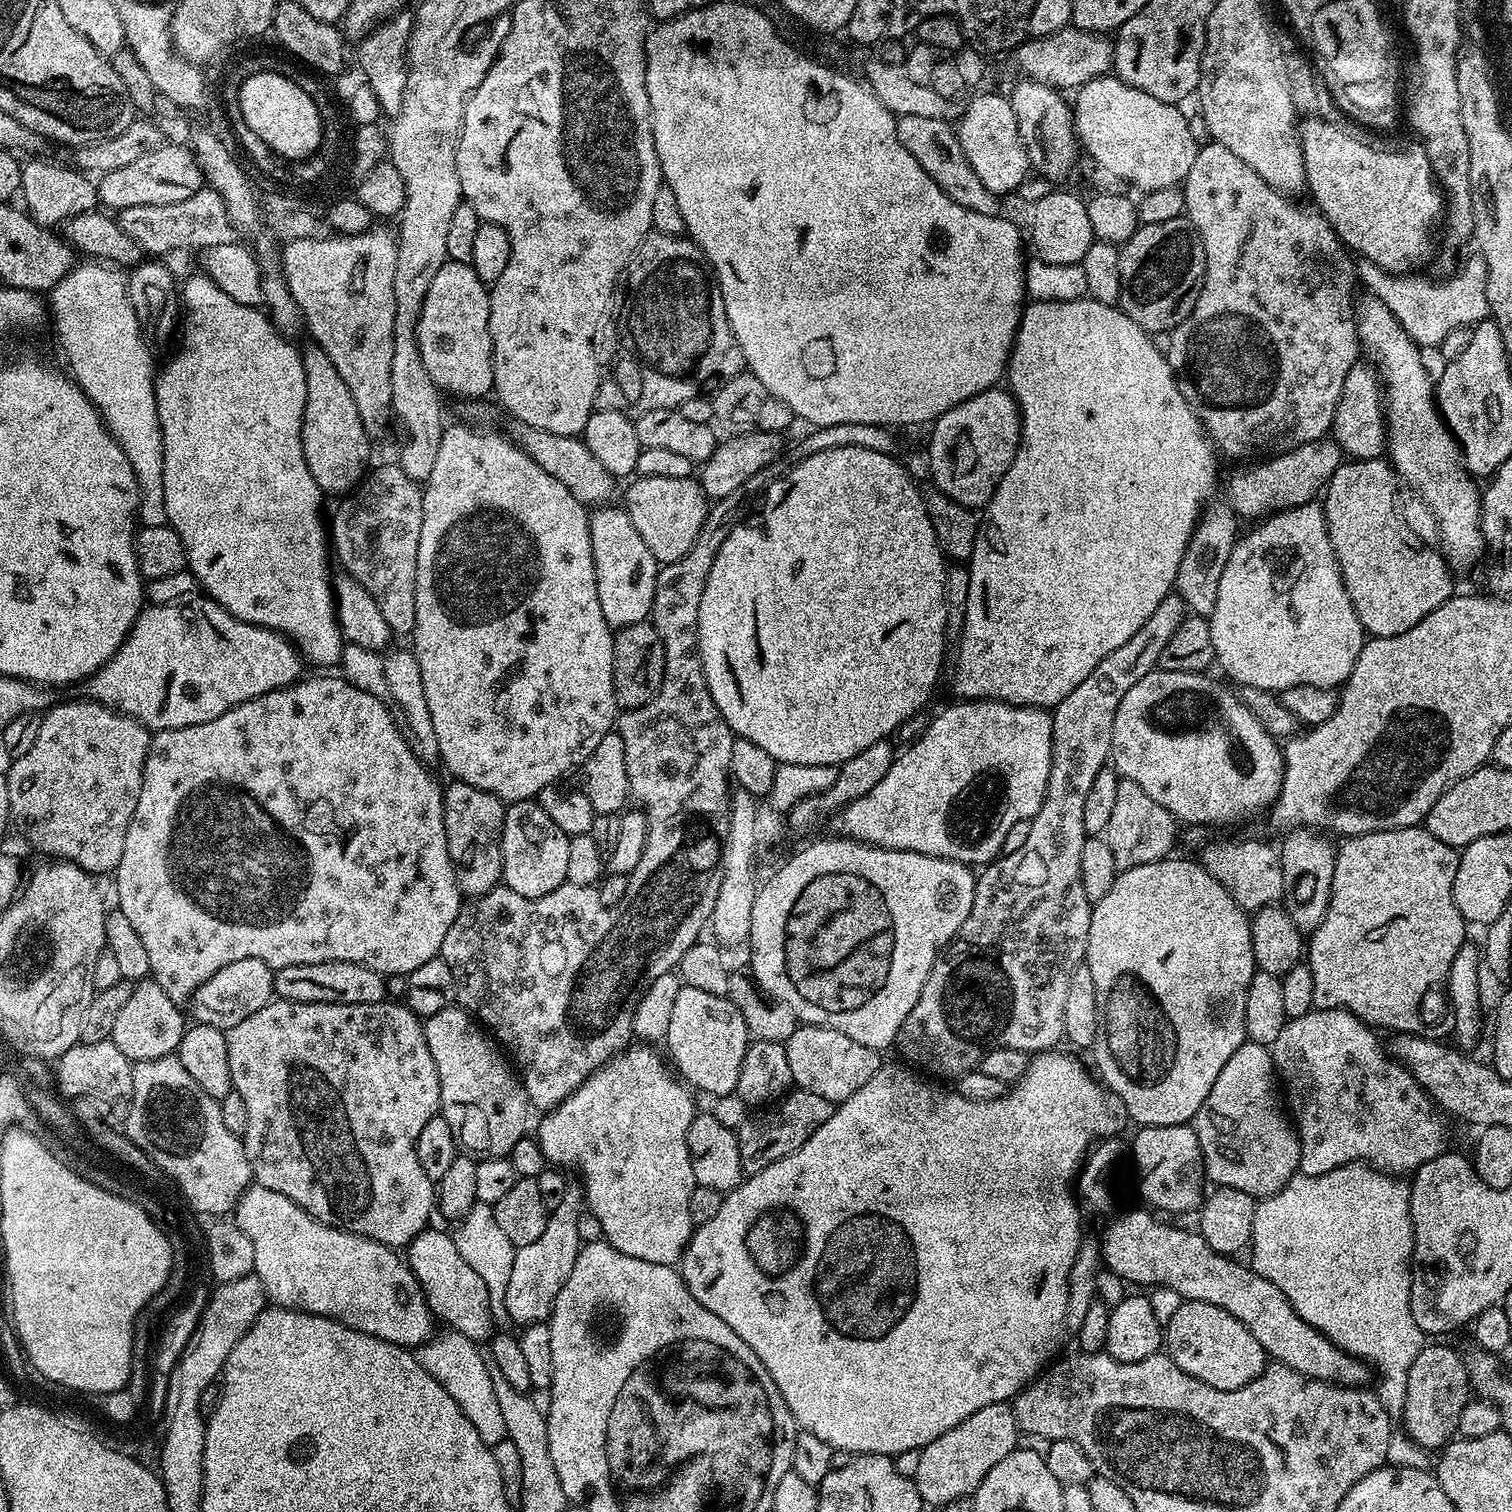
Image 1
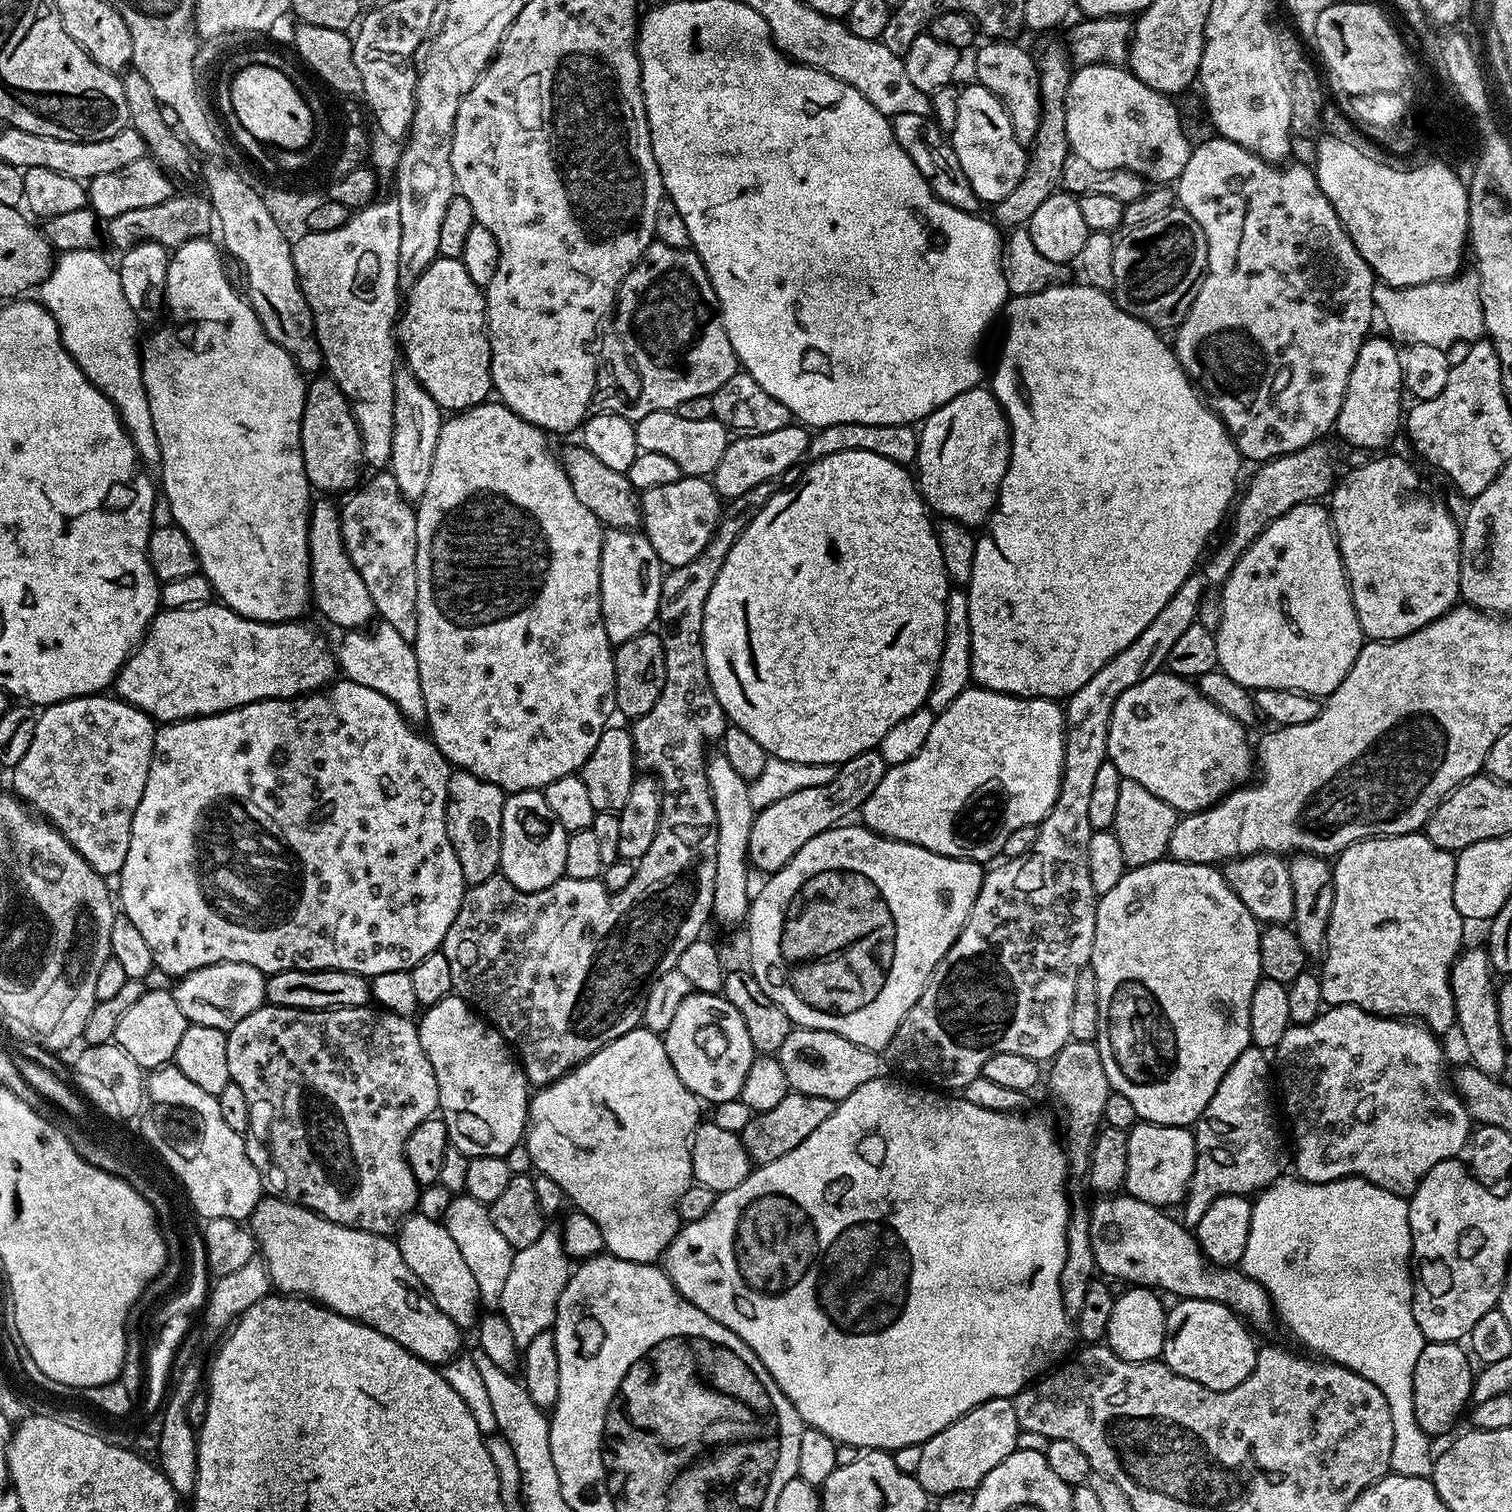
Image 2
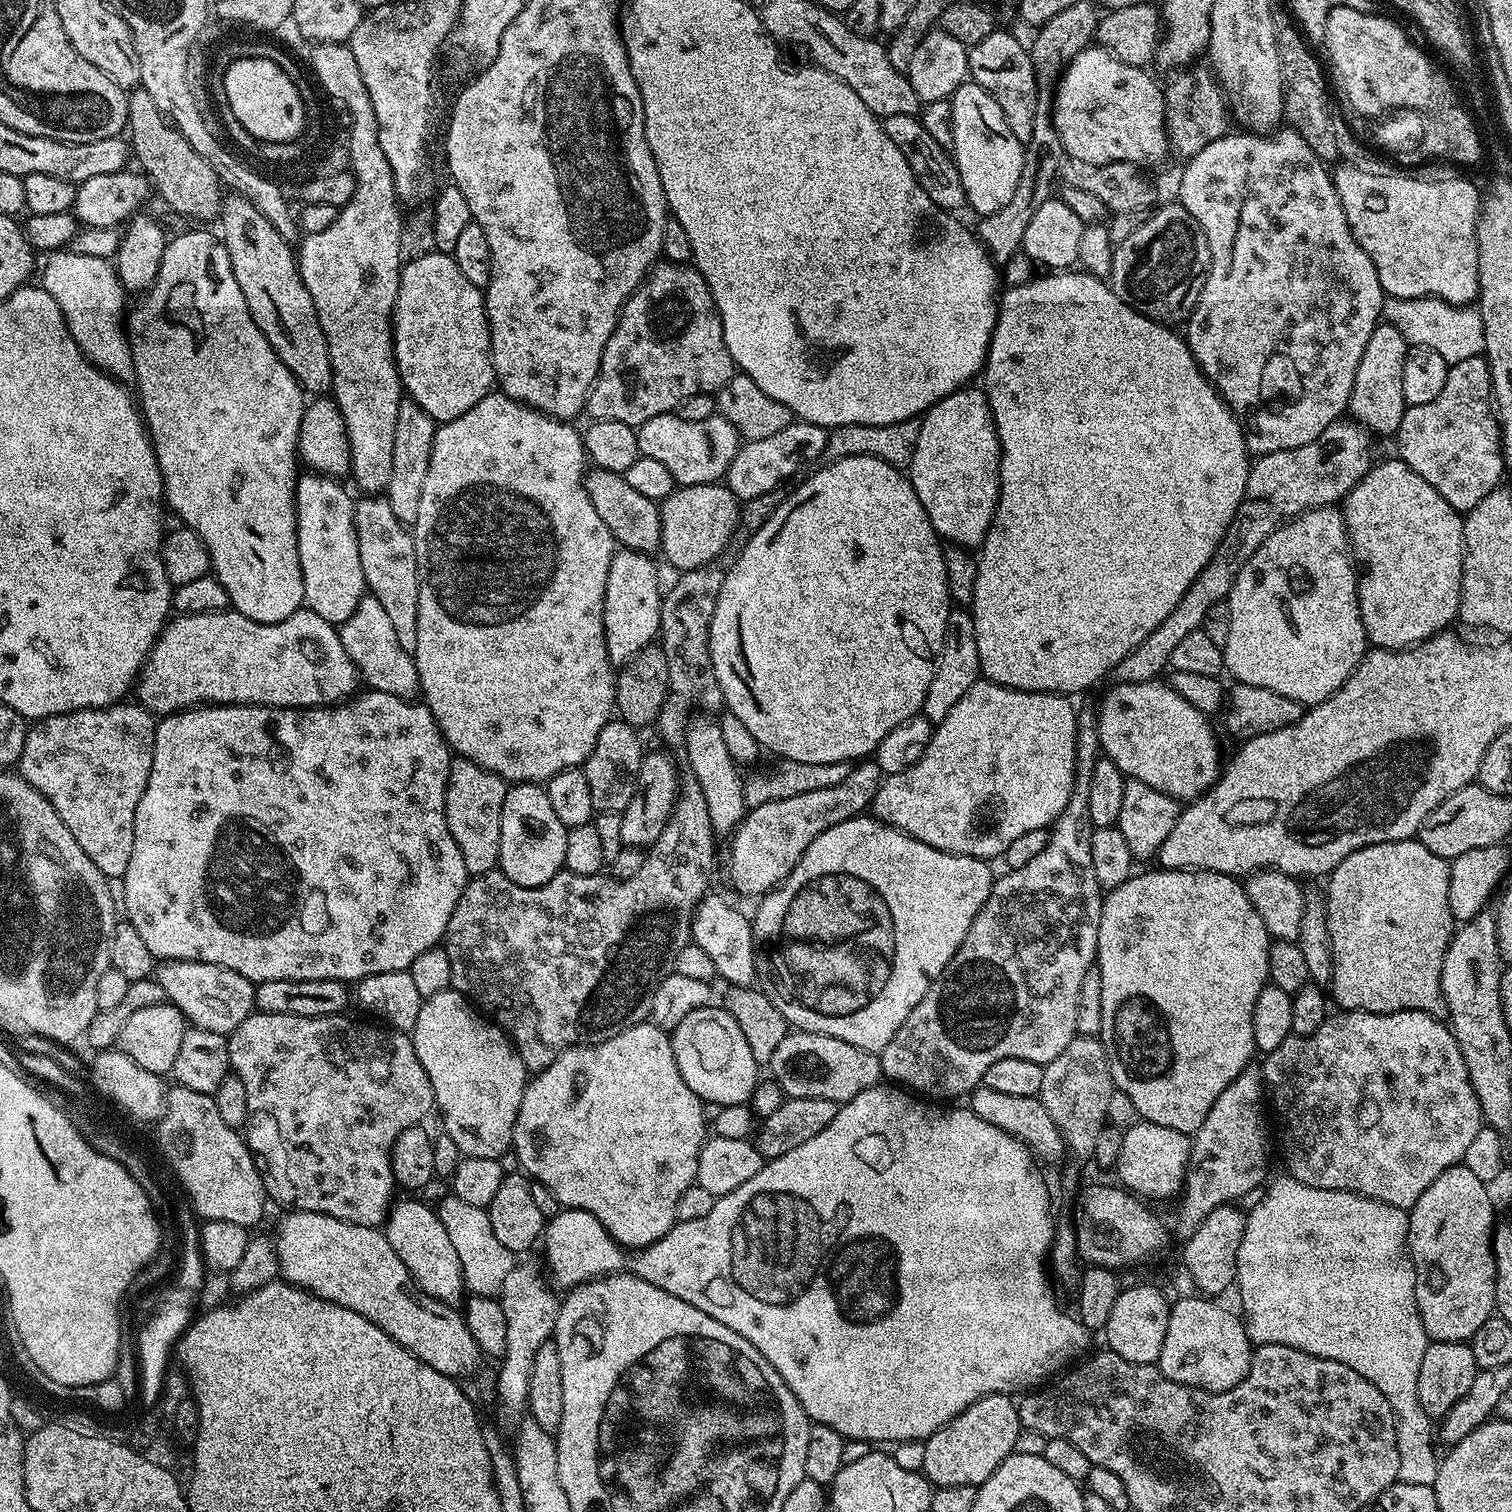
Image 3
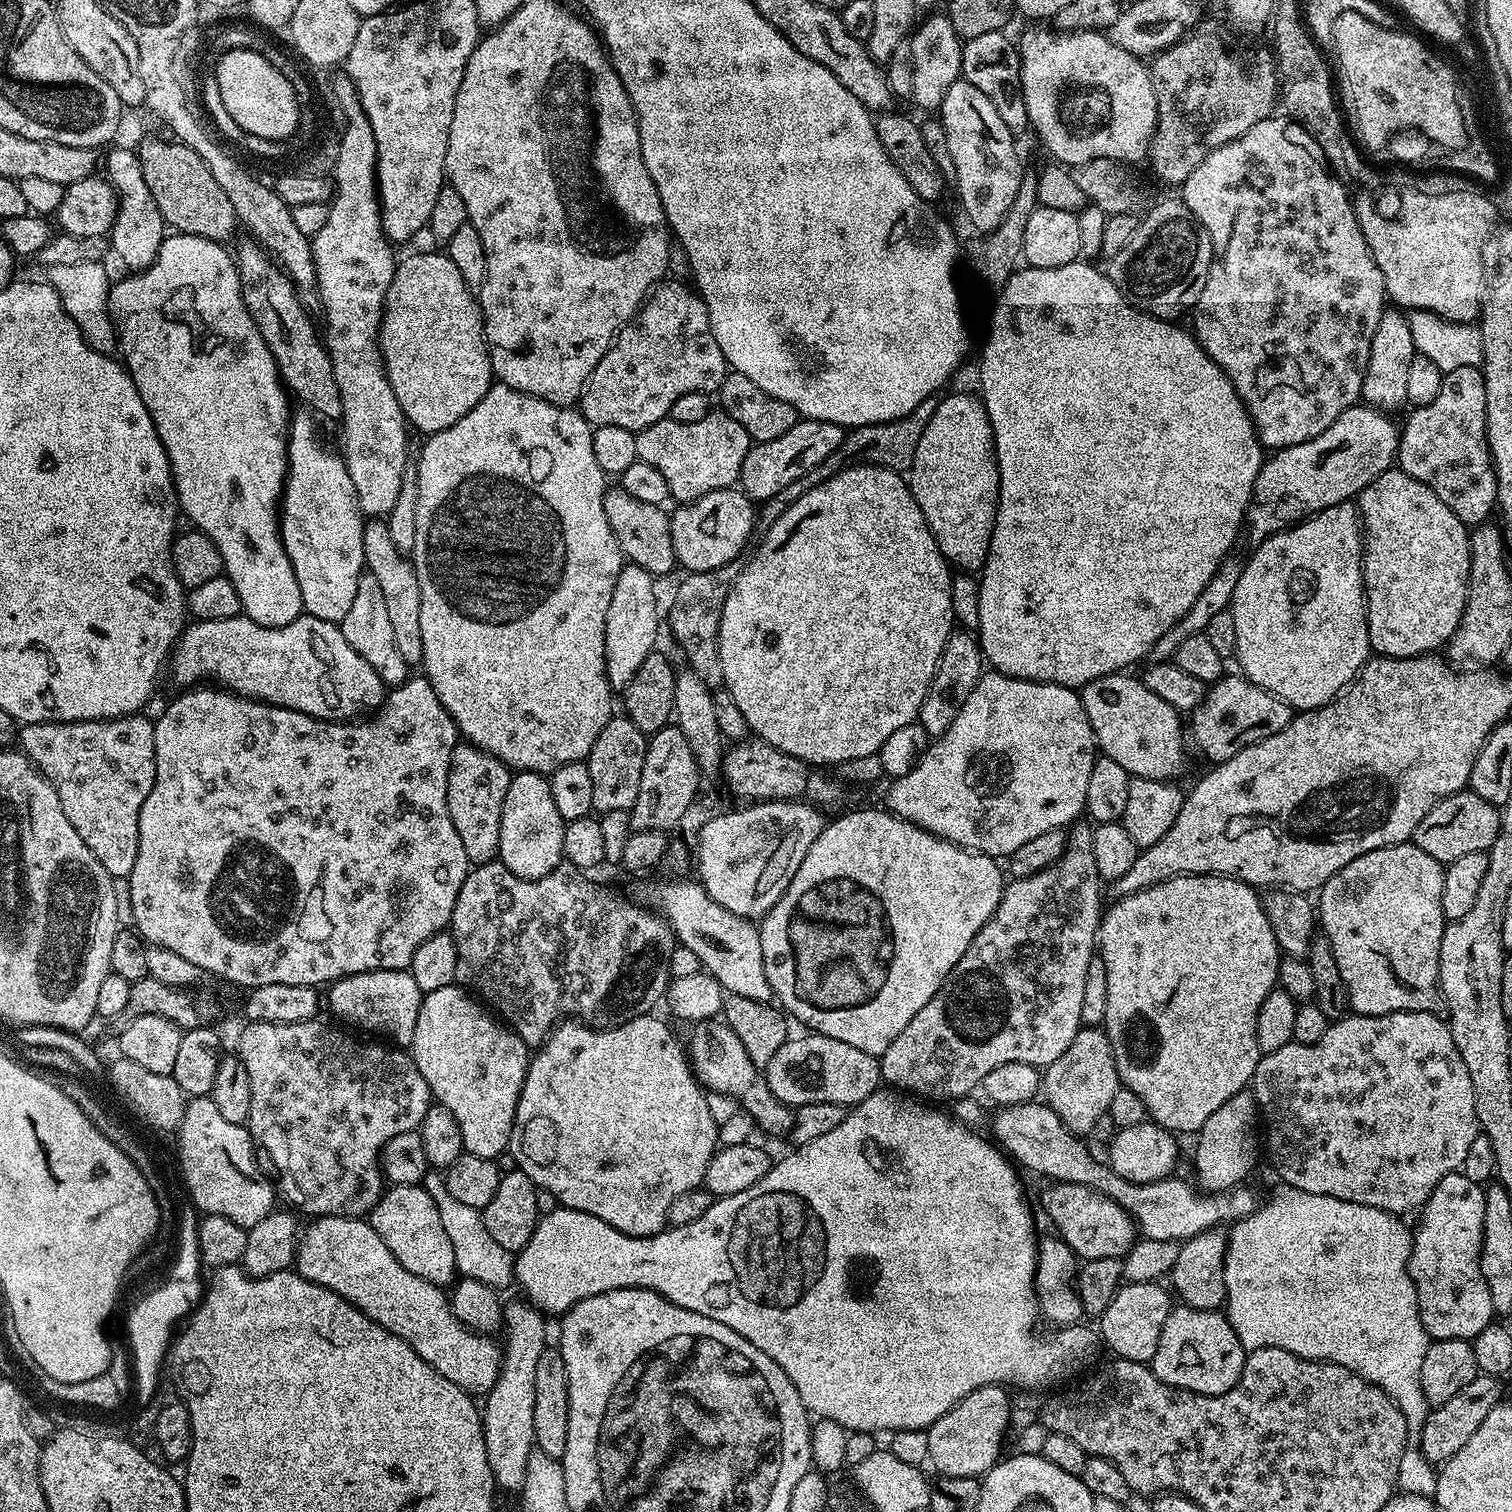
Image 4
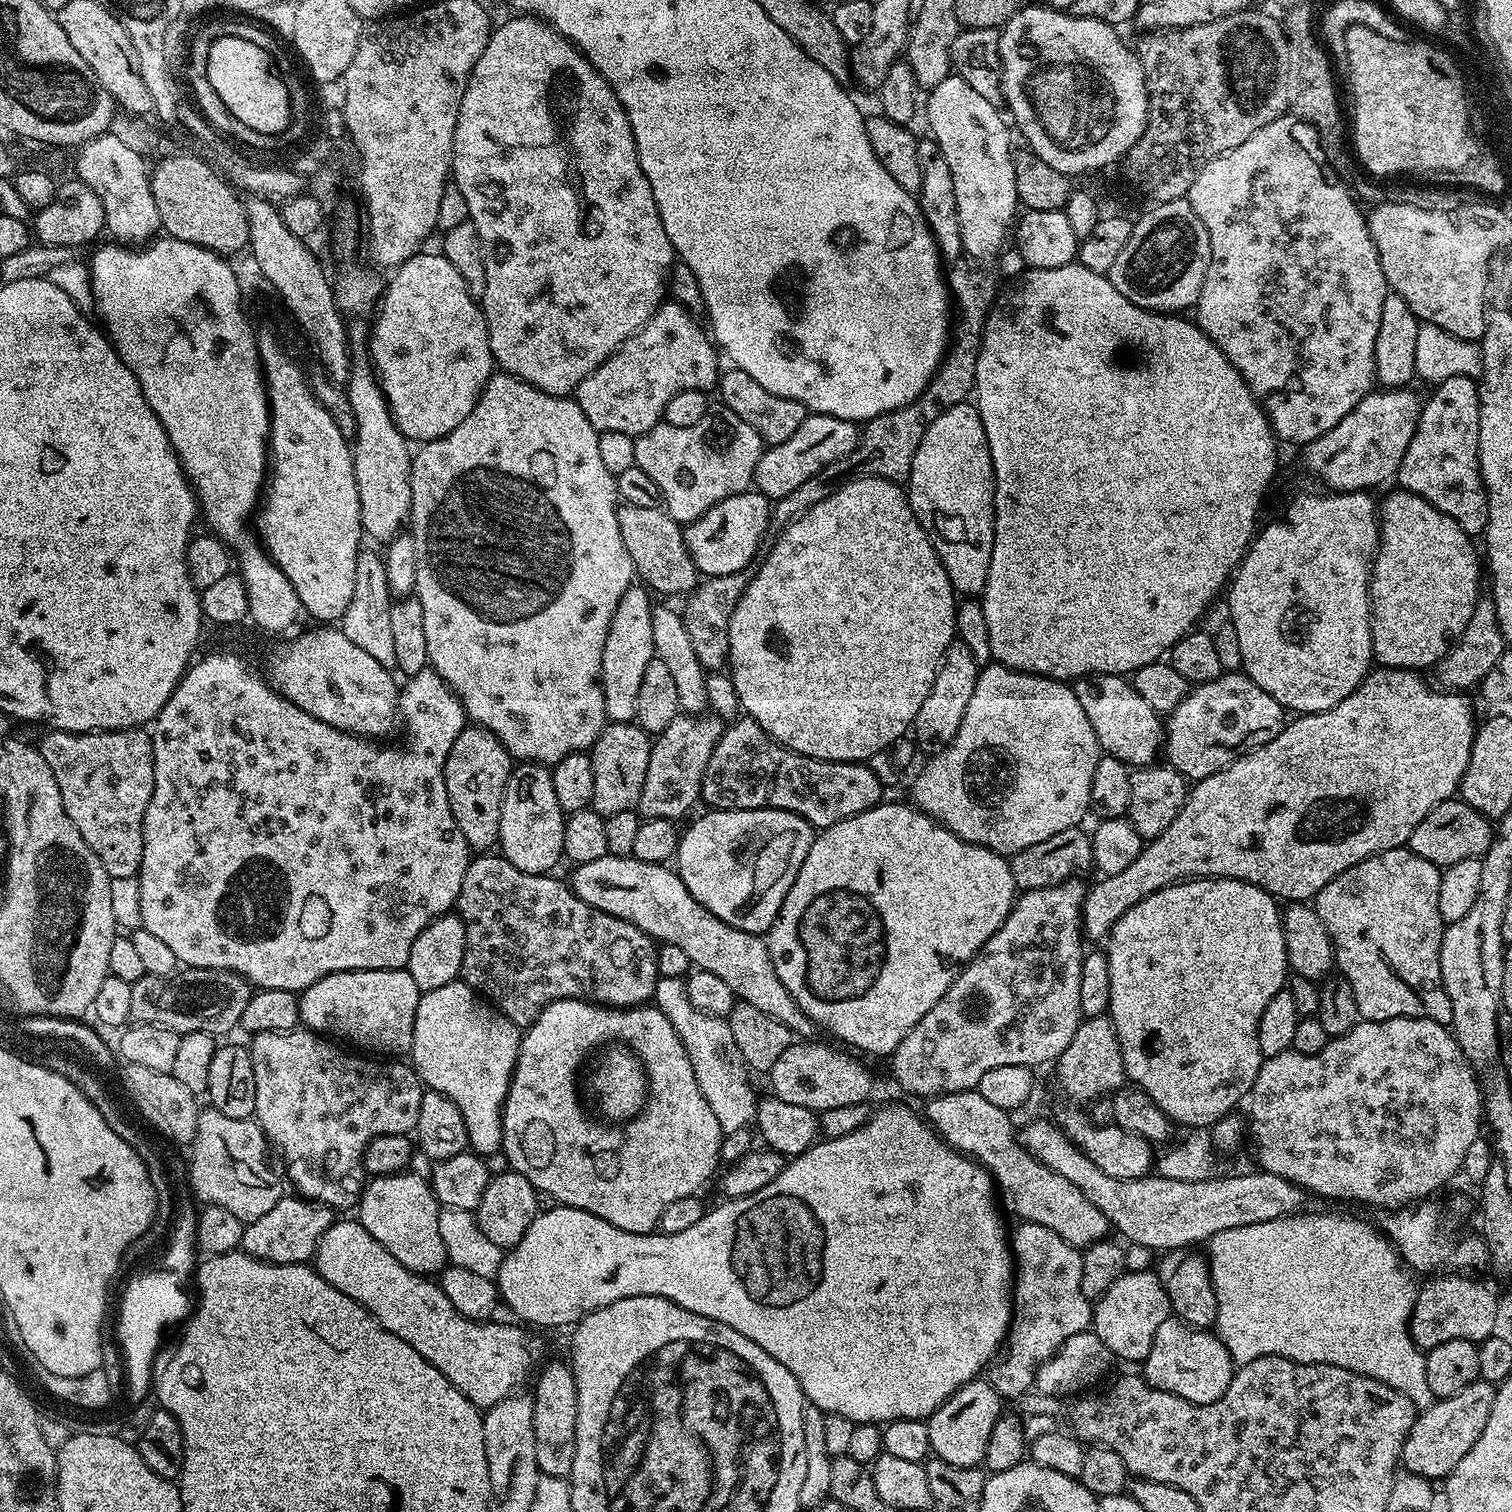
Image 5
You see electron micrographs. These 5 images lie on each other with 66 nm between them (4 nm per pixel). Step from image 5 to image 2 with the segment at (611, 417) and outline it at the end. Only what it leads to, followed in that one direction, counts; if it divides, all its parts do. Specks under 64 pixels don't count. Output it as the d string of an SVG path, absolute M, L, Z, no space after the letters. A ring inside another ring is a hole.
M652 243L642 254L642 258L638 263L632 267L630 274L626 274L626 278L620 283L620 292L616 295L614 311L610 316L610 323L603 329L602 339L598 344L596 394L594 400L598 405L599 411L618 414L622 418L633 422L646 418L646 414L670 412L690 398L711 396L712 393L718 390L718 386L722 386L722 382L728 381L729 378L734 378L736 371L738 371L738 361L734 354L734 346L730 346L730 338L726 334L724 319L720 316L720 303L714 294L714 286L706 274L706 266L697 258L691 247L675 248L664 243Z

